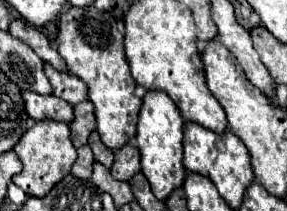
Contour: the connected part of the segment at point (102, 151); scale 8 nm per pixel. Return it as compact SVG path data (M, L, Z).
M92 131L92 133L90 133L88 145L90 145L90 149L92 149L92 153L94 153L94 159L96 159L98 163L102 163L104 167L110 167L110 165L112 165L114 151L112 151L112 149L108 149L108 147L100 141L98 131Z

